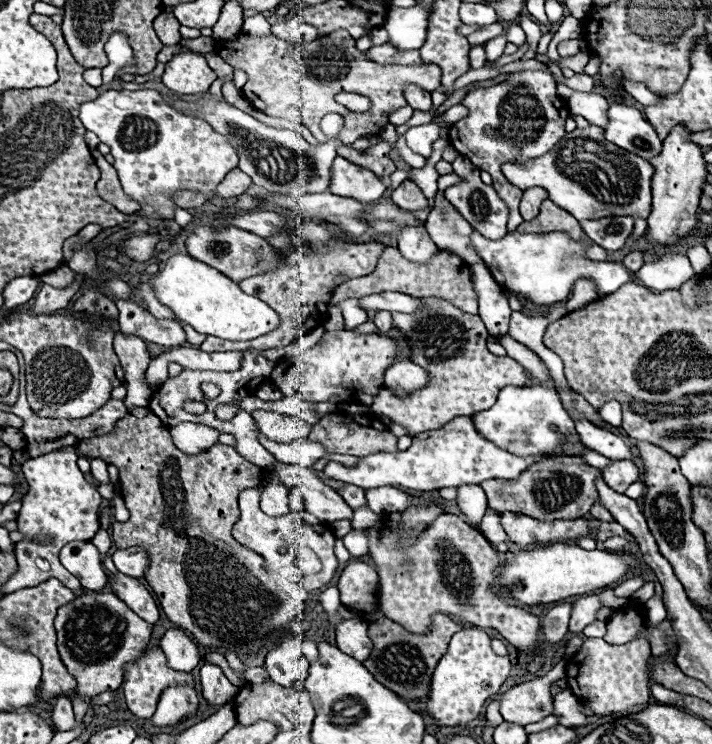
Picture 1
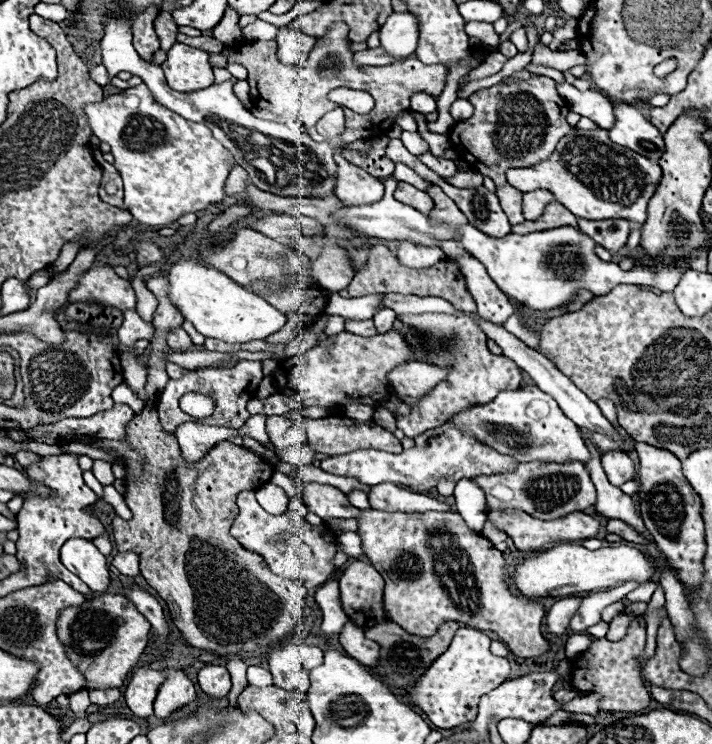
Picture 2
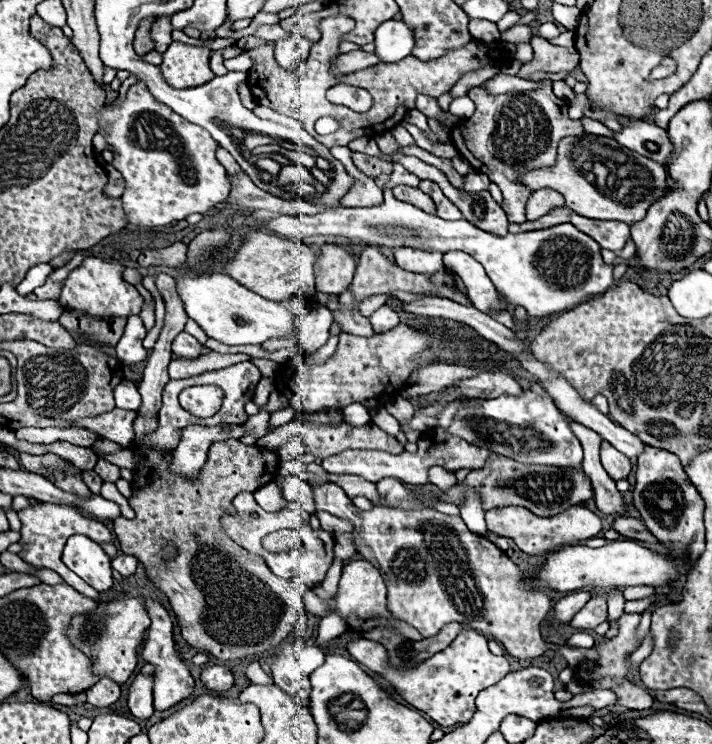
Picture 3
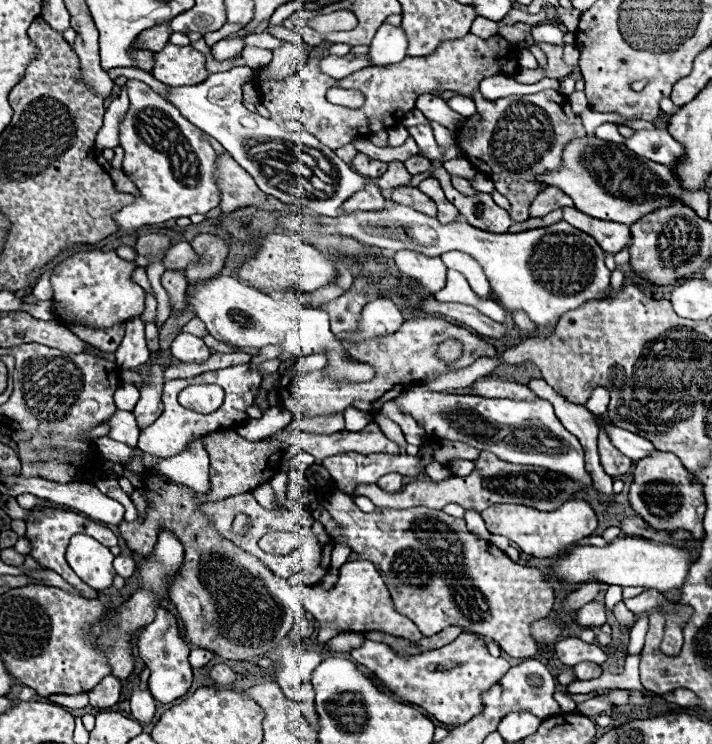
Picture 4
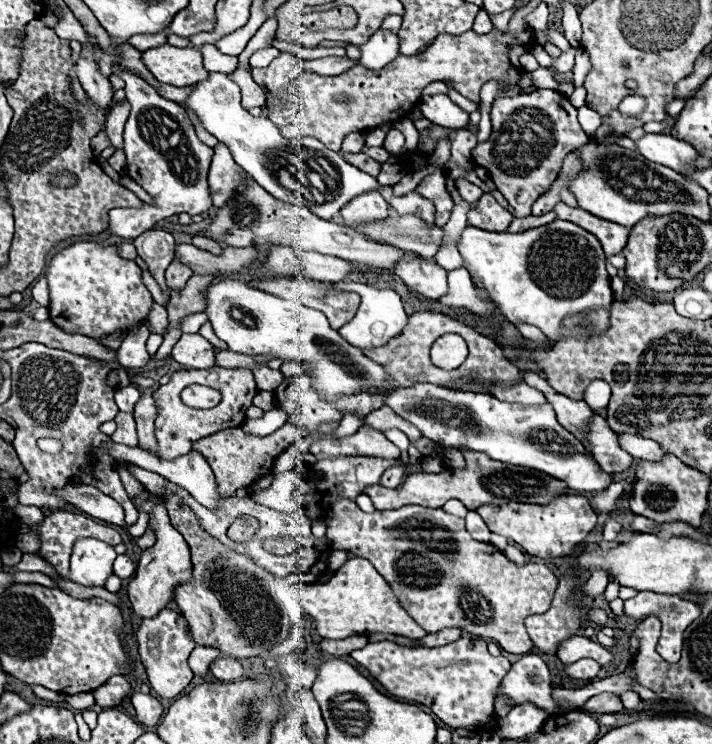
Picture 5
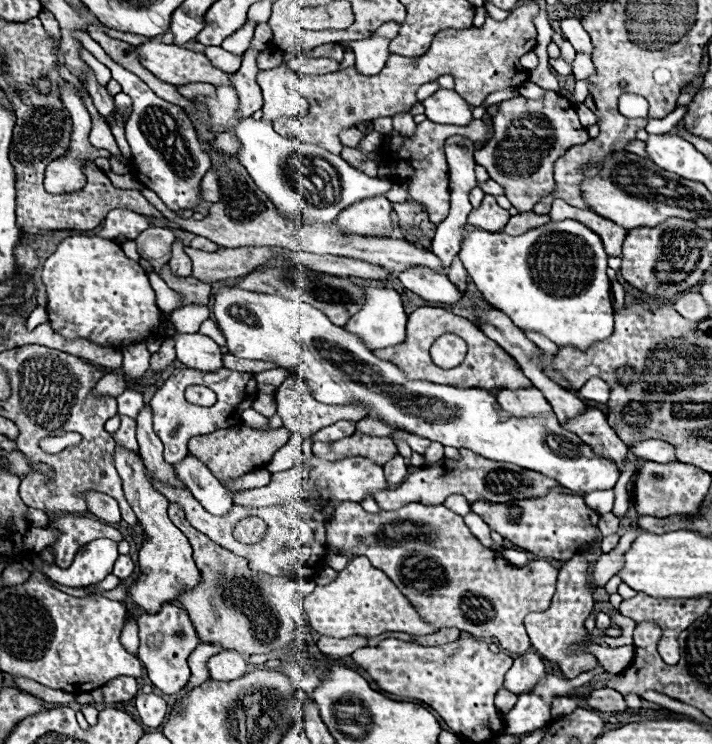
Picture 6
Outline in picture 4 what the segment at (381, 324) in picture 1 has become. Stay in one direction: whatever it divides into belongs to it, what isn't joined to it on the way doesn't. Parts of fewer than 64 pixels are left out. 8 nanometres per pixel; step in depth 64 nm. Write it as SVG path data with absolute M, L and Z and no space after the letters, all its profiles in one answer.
M388 294L378 296L368 300L368 304L362 310L362 320L360 320L360 332L340 332L336 334L337 339L368 340L376 336L388 336L396 332L404 324L402 312L398 306L390 300Z

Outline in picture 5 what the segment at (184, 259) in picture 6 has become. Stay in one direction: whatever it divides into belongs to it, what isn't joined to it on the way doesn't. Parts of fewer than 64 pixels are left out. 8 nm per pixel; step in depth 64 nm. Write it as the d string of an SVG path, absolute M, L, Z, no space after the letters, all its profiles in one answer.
M172 262L166 270L166 286L170 290L182 290L186 280L190 278L190 274L192 274L192 270L188 266L184 266L180 262Z

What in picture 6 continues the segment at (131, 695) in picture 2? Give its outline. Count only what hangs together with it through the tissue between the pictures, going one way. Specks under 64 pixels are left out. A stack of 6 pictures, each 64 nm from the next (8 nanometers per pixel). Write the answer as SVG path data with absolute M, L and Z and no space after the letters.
M138 692L134 698L134 704L138 708L140 720L148 728L158 728L166 716L166 702L156 694L142 694Z

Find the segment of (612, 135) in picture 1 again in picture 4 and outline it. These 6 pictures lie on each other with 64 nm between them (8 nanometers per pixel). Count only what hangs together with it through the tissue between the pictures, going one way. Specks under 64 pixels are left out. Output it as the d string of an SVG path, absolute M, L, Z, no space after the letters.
M664 128L636 130L630 138L626 138L624 144L632 152L664 166L674 166L684 156L682 144L678 144Z

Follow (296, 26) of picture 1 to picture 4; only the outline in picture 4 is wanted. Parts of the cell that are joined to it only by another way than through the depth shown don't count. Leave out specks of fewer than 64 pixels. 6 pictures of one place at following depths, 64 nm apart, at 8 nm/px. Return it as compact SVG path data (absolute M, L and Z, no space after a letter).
M282 42L282 46L272 50L272 62L268 68L264 68L268 78L282 80L284 76L296 74L296 70L306 62L308 48L306 44L296 44L296 42Z

